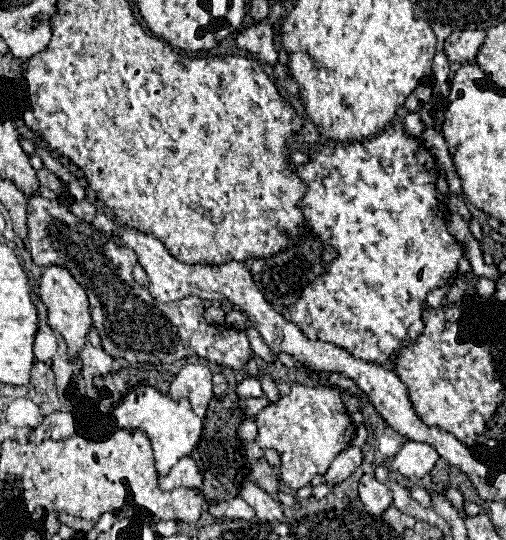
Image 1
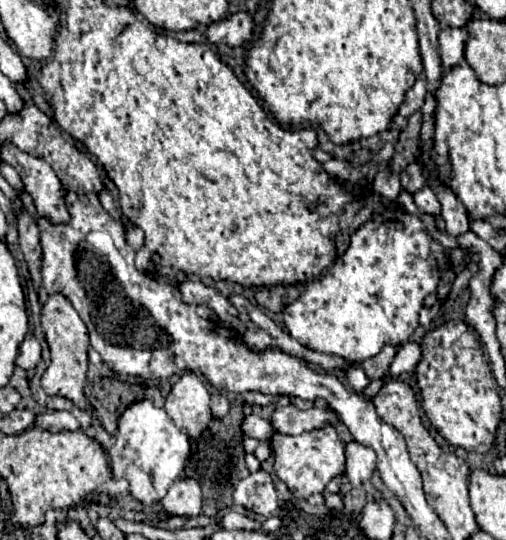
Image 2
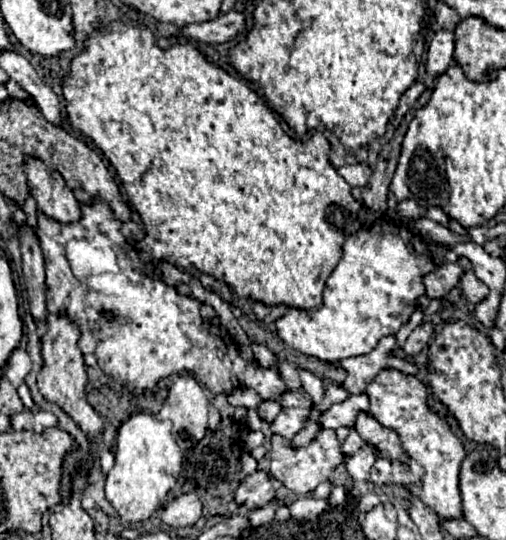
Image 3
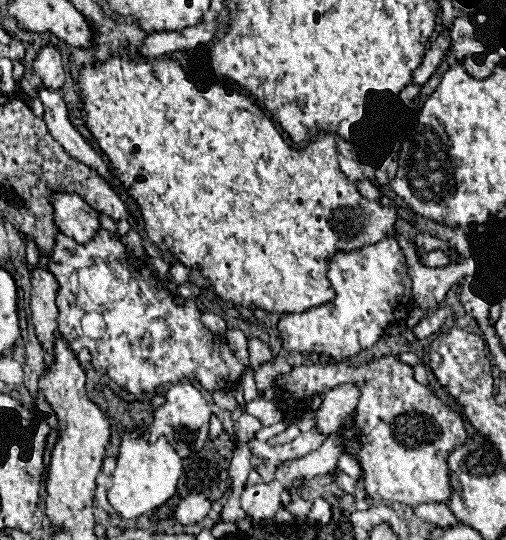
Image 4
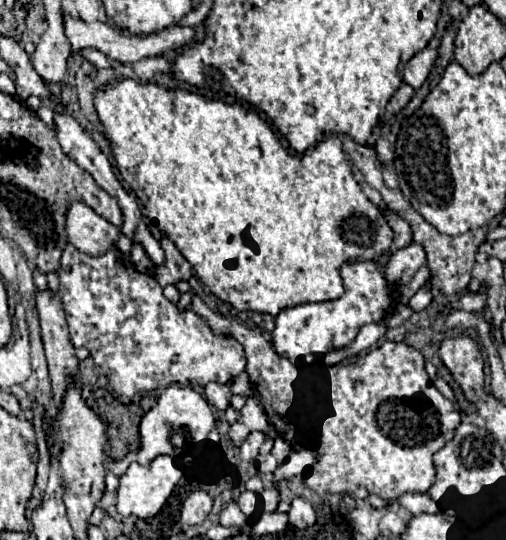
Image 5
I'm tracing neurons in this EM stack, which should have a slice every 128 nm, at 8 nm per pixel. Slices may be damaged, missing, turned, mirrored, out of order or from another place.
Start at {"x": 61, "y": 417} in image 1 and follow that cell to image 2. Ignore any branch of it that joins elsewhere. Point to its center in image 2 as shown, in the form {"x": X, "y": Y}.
{"x": 19, "y": 421}

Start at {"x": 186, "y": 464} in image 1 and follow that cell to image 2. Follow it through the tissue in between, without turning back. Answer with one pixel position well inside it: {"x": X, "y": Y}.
{"x": 184, "y": 499}

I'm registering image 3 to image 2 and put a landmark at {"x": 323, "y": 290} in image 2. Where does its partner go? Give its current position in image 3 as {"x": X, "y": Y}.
{"x": 318, "y": 294}

